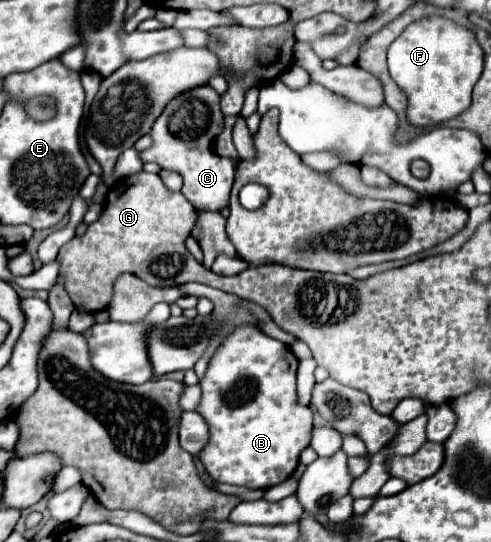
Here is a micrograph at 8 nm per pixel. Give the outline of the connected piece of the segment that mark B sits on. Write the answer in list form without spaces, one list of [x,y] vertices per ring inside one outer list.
[[[252,325],[238,327],[218,347],[204,379],[200,381],[202,401],[198,407],[198,413],[204,415],[210,427],[210,441],[200,453],[200,461],[214,481],[246,489],[268,489],[294,473],[302,449],[308,447],[308,431],[312,429],[310,407],[302,407],[296,401],[296,367],[298,359],[288,345],[264,337],[260,329]]]

